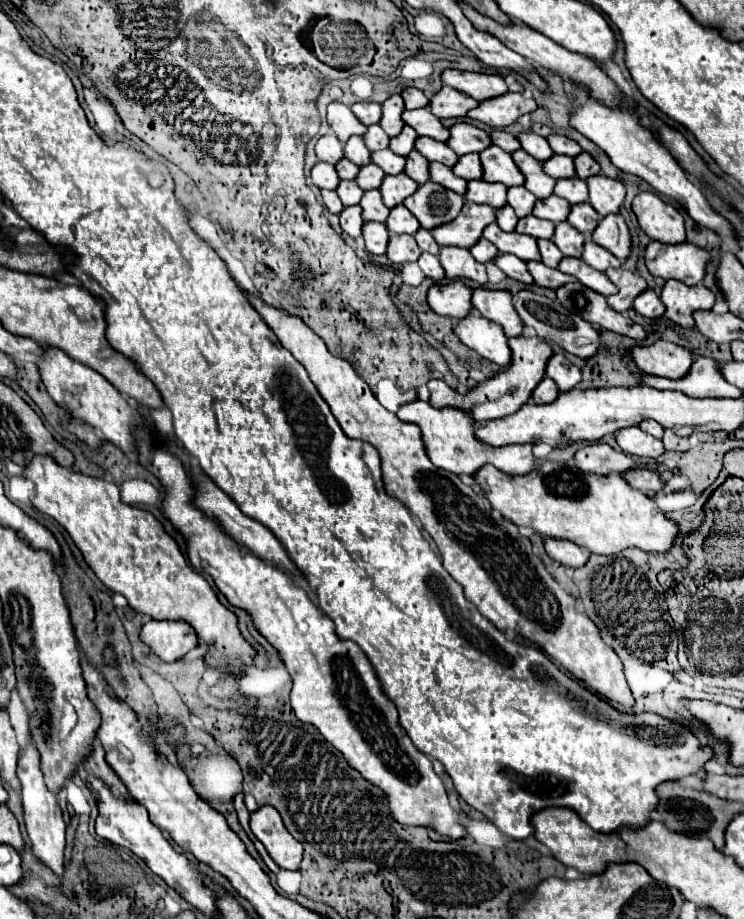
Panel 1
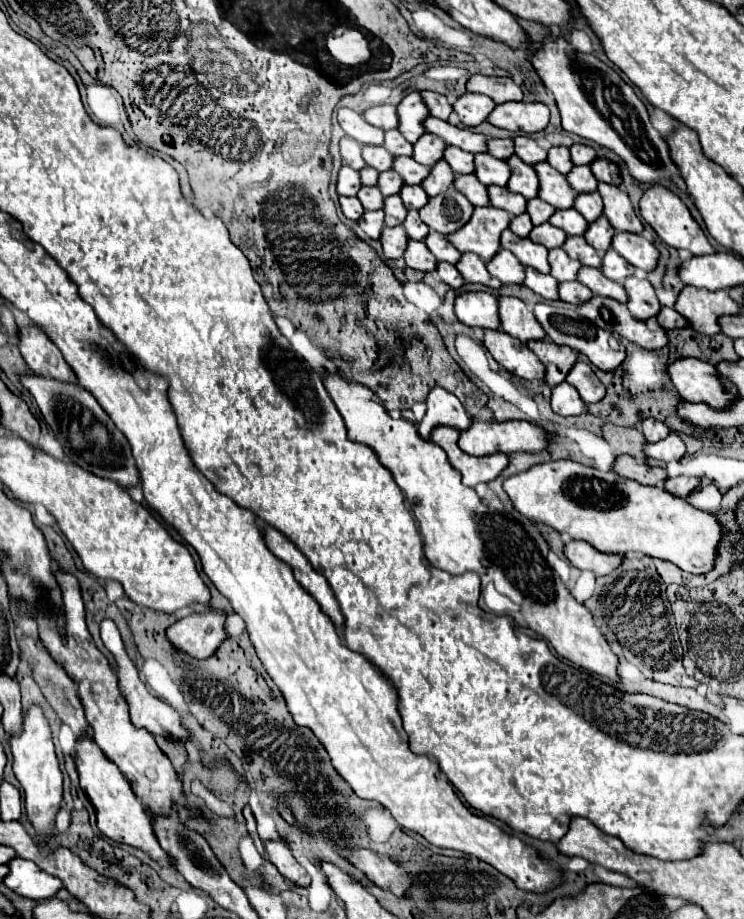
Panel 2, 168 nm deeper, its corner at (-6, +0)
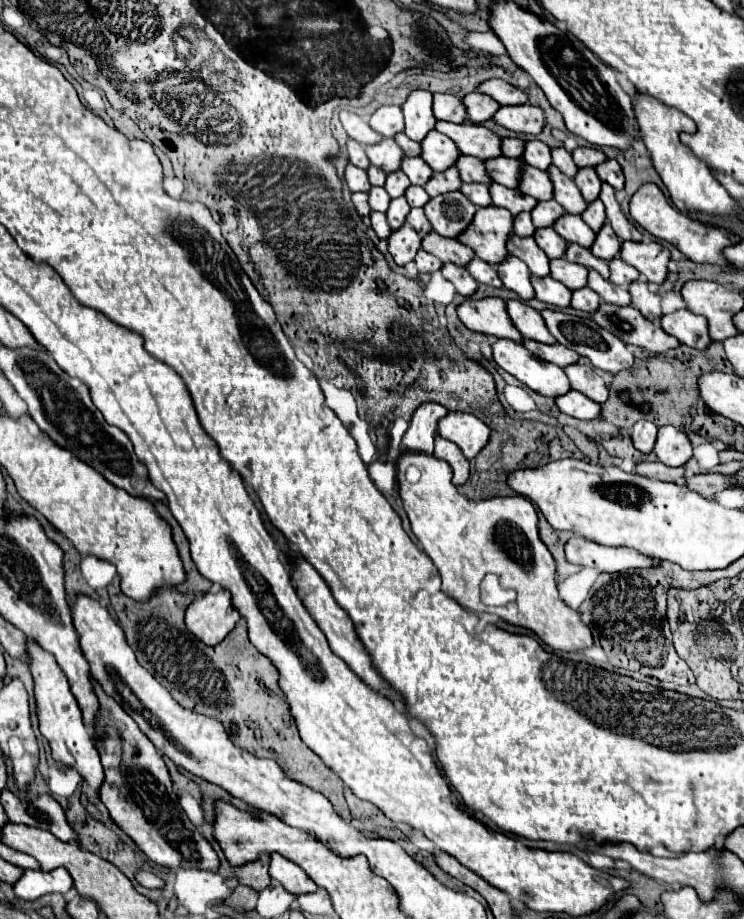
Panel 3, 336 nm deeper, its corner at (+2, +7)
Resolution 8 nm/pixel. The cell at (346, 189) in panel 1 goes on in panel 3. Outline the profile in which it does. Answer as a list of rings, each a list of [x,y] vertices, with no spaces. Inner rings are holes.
[[[371,186],[371,190],[367,192],[369,196],[369,206],[371,210],[379,210],[379,212],[385,212],[387,206],[389,206],[389,194],[385,192],[385,188],[379,188],[379,186]]]

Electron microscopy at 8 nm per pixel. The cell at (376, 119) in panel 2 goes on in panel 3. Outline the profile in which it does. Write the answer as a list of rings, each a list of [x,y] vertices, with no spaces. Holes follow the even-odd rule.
[[[379,106],[369,118],[369,126],[383,134],[385,138],[393,138],[393,134],[403,132],[403,114],[399,106]]]

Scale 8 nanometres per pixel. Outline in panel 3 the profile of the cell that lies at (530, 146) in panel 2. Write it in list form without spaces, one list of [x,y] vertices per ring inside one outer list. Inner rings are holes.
[[[529,140],[529,142],[525,142],[523,158],[531,166],[535,166],[539,170],[545,170],[551,164],[551,150],[549,150],[547,144],[543,144],[539,140]]]

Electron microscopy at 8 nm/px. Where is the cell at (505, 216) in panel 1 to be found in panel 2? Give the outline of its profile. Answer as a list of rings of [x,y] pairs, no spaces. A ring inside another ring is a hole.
[[[523,213],[523,215],[513,217],[509,229],[511,229],[515,235],[519,235],[519,237],[529,237],[529,229],[533,229],[533,223],[531,223],[529,215]]]

